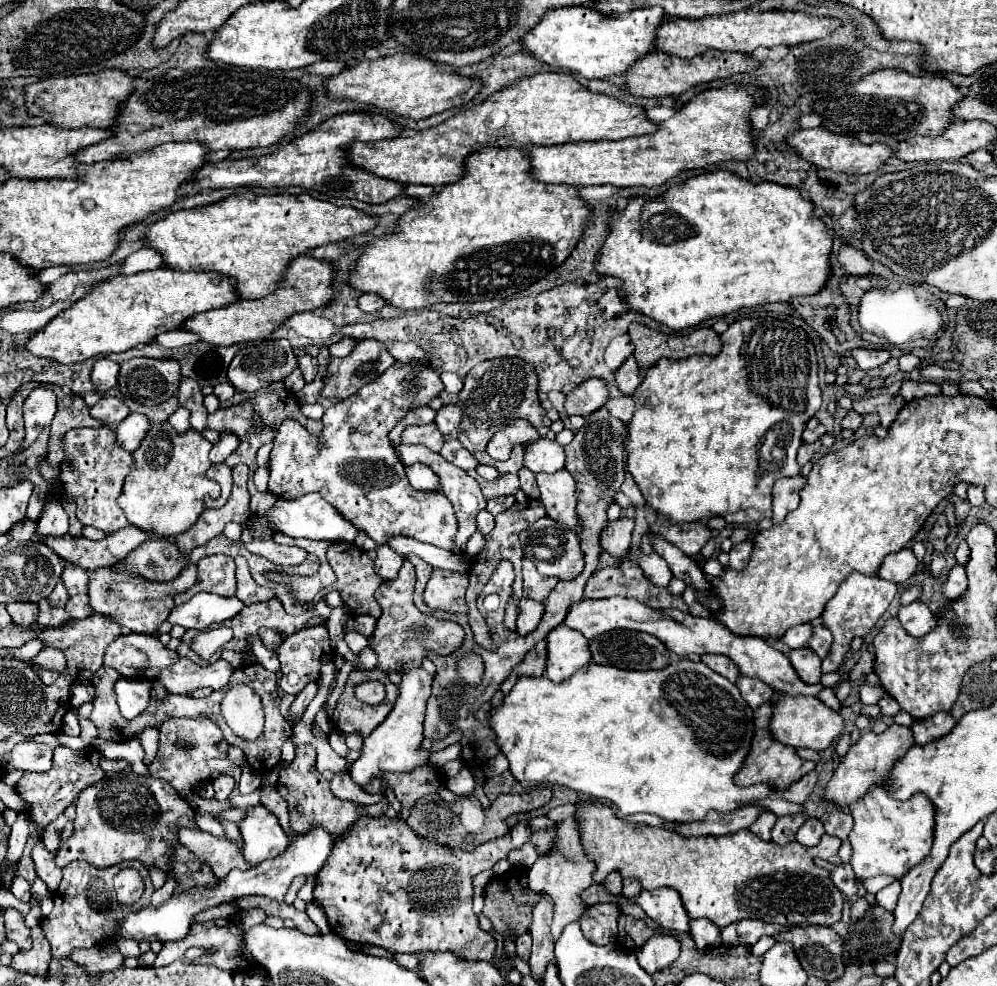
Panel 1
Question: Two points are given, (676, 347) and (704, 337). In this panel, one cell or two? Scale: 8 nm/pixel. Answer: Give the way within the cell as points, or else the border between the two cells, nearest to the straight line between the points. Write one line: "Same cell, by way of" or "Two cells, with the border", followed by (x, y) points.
Same cell, by way of (688, 343)

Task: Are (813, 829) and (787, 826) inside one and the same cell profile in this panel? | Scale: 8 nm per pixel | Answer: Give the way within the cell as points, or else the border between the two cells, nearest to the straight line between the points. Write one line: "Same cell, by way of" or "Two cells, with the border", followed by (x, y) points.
Two cells, with the border (795, 841), (795, 834), (797, 834), (799, 828), (805, 823), (807, 817)

